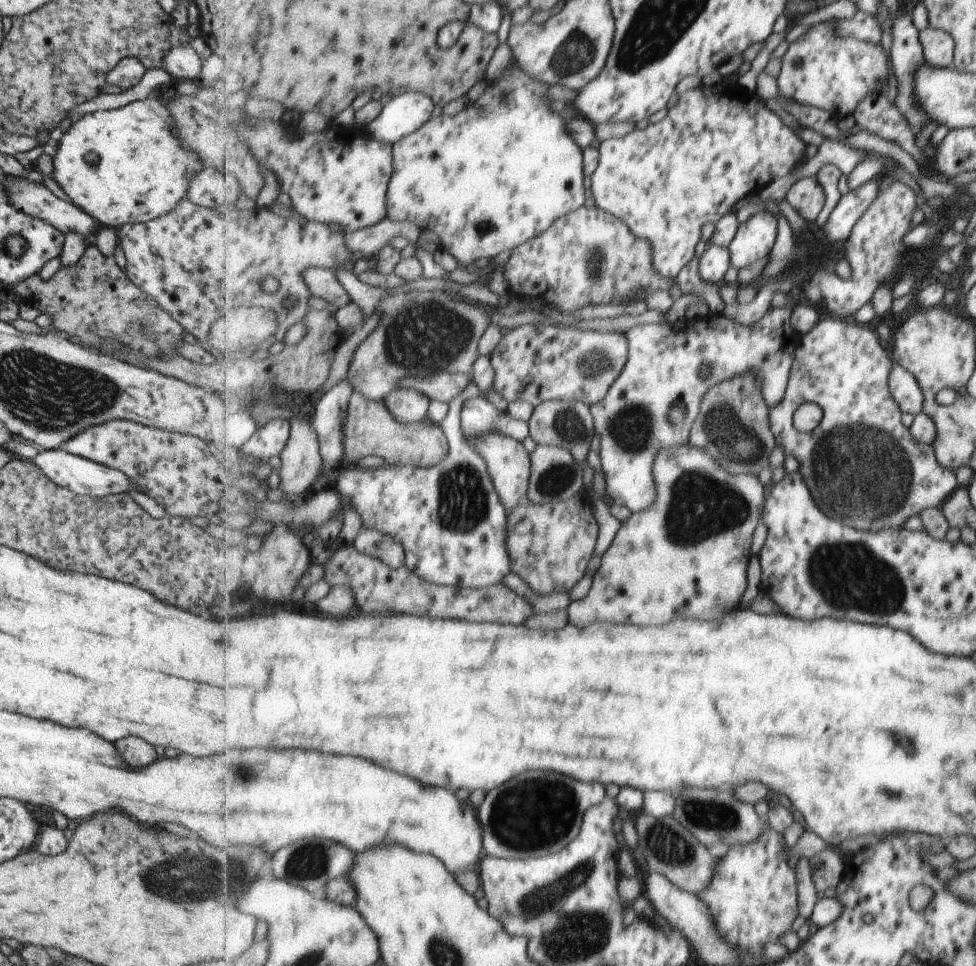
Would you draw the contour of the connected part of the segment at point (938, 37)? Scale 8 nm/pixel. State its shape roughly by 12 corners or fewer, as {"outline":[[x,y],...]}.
{"outline":[[928,26],[919,39],[928,66],[953,67],[956,48],[947,32]]}

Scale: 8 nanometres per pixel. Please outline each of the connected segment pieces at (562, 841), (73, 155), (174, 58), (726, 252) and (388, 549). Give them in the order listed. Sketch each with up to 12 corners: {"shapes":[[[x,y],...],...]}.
{"shapes":[[[526,772],[480,806],[486,854],[539,859],[579,838],[608,794]],[[158,95],[72,123],[53,178],[99,226],[157,219],[204,169]],[[190,42],[173,46],[161,68],[176,80],[199,81],[203,58]],[[710,244],[700,260],[706,285],[724,284],[730,247]],[[362,526],[356,550],[393,569],[407,564],[405,546],[391,534]]]}

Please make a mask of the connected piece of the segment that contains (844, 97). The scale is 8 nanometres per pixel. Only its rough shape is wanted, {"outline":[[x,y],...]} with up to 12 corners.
{"outline":[[818,23],[792,43],[786,98],[837,118],[887,89],[882,43]]}

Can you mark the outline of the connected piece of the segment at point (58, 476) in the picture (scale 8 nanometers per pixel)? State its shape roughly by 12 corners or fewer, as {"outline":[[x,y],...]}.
{"outline":[[61,448],[32,462],[58,486],[102,498],[141,488],[121,470]]}

